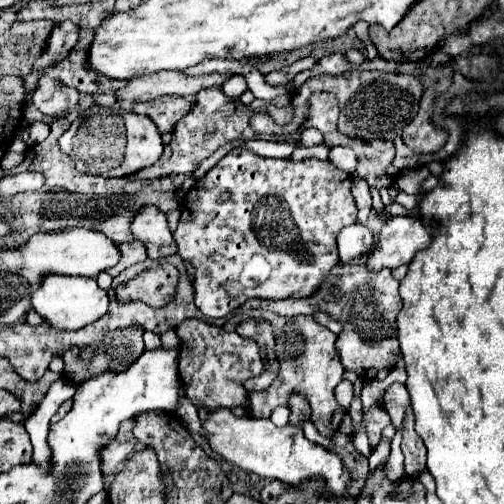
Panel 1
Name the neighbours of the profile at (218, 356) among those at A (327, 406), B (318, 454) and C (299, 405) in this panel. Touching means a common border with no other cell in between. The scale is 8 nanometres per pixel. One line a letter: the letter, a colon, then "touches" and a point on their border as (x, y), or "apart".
A: touches (228, 330)
B: touches (218, 408)
C: apart

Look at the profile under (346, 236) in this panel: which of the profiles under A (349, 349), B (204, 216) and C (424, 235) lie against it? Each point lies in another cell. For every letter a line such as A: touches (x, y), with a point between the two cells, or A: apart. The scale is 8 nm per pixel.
A: touches (349, 263)
B: touches (336, 240)
C: touches (371, 249)

